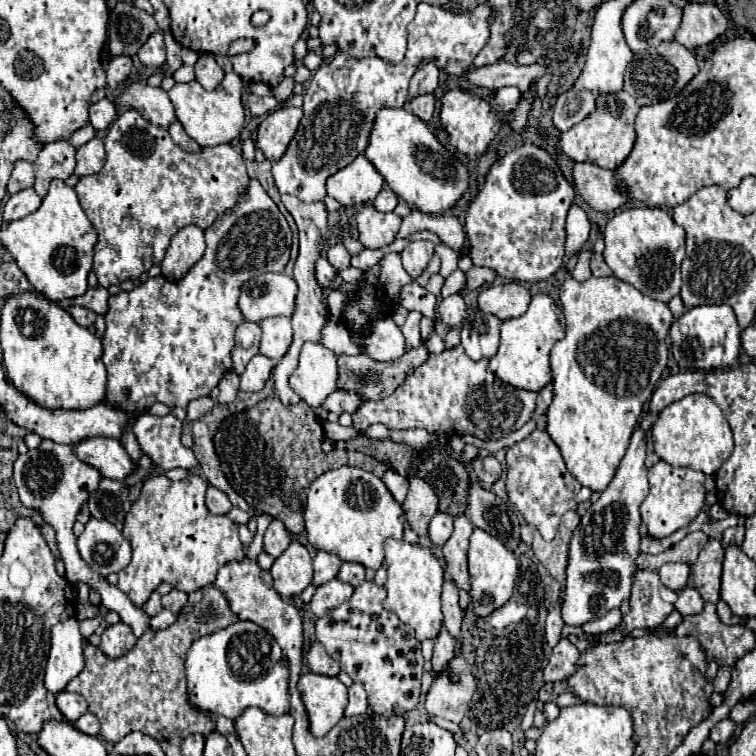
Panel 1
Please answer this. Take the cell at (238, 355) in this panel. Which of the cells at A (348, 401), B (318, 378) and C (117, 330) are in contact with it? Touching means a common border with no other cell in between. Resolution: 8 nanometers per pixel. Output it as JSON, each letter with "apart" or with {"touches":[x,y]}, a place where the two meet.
{"A":"apart","B":"apart","C":{"touches":[234,344]}}

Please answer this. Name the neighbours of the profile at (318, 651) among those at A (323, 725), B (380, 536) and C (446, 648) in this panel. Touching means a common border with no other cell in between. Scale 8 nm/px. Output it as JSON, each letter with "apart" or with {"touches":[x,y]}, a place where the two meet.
{"A":{"touches":[321,674]},"B":"apart","C":"apart"}

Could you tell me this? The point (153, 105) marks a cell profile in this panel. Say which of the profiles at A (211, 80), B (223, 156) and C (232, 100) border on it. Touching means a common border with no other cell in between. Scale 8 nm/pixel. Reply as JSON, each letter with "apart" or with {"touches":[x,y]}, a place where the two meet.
{"A":"apart","B":{"touches":[147,120]},"C":{"touches":[173,105]}}

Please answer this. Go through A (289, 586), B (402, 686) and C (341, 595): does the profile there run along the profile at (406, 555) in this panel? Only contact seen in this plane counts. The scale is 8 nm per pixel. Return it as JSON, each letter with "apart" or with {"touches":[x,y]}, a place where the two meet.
{"A":"apart","B":{"touches":[397,616]},"C":"apart"}

